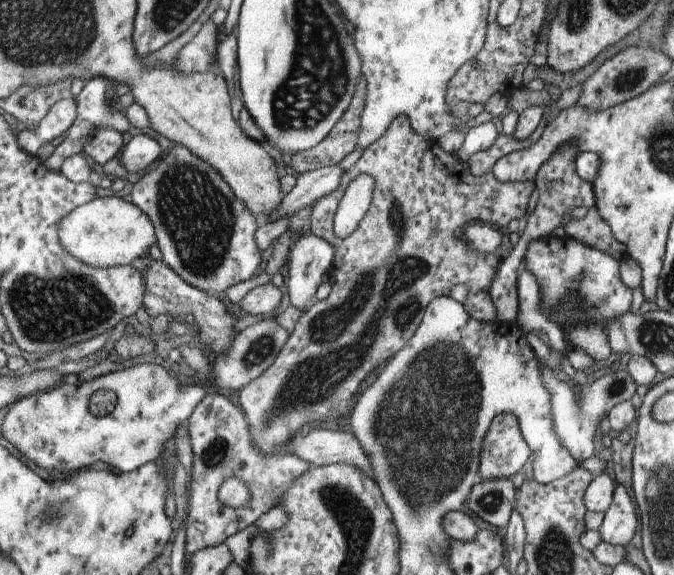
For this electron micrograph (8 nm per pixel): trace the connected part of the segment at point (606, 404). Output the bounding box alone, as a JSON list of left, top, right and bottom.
[540,366,636,464]

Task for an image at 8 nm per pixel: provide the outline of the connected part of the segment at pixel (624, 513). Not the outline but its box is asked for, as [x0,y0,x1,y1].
[598,484,635,546]

